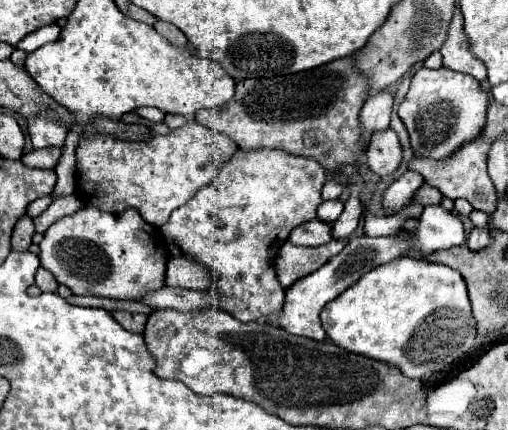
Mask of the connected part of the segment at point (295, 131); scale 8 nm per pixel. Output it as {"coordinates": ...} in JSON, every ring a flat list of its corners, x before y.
{"coordinates":[[347,56,301,74,241,80,237,82,235,96,225,106,215,110,199,110,195,114,195,122,229,136,239,148,279,148,291,154,315,158,327,172,333,172,339,164,353,164,363,154,363,146,359,144,359,112,365,102,367,90,367,78,355,72,353,58]]}

